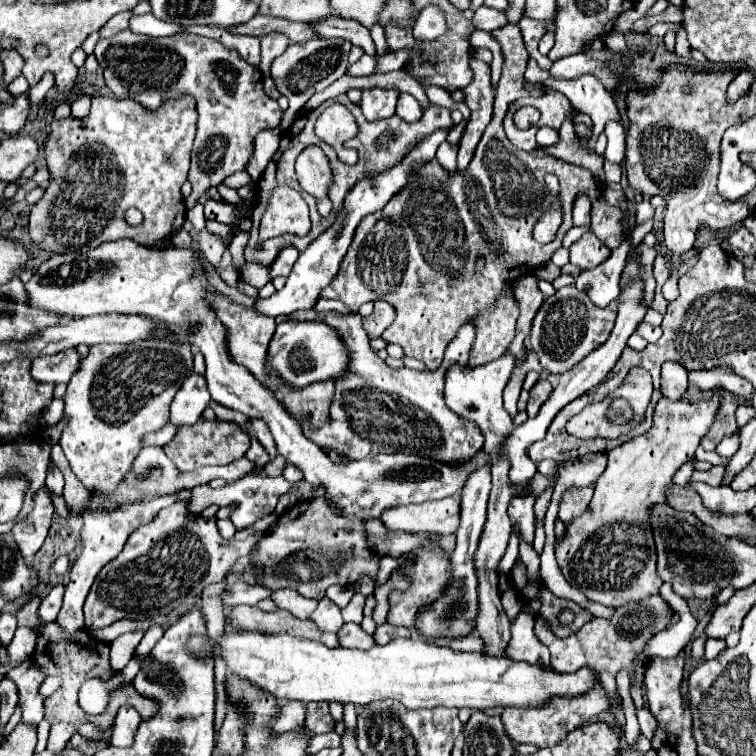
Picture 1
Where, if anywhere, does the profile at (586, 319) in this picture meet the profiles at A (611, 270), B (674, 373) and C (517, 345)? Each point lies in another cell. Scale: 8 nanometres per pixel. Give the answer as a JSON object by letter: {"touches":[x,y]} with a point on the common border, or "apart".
{"A":{"touches":[591,300]},"B":"apart","C":{"touches":[532,322]}}

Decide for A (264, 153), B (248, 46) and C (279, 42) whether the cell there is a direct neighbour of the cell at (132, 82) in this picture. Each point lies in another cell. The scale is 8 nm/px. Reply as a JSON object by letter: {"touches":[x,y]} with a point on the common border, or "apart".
{"A":{"touches":[253,143]},"B":{"touches":[223,46]},"C":{"touches":[260,71]}}

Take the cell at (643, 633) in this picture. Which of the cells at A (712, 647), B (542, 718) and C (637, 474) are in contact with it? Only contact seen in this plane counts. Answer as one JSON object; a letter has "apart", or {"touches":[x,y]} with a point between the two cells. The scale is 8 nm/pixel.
{"A":"apart","B":{"touches":[605,691]},"C":{"touches":[636,600]}}

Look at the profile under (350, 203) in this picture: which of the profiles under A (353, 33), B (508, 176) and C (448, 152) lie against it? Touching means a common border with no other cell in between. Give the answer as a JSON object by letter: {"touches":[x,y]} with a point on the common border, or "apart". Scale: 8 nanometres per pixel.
{"A":"apart","B":{"touches":[370,214]},"C":{"touches":[437,148]}}

